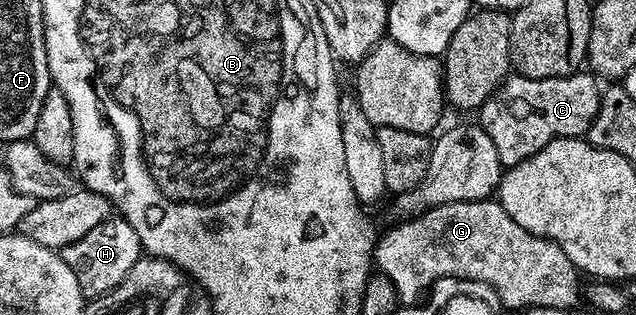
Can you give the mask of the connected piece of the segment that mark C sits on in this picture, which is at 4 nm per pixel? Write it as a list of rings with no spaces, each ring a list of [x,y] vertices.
[[[516,73],[508,74],[499,87],[477,109],[478,126],[489,133],[504,168],[545,149],[554,139],[586,136],[599,108],[600,84],[591,73],[576,73],[545,80],[531,80]]]

